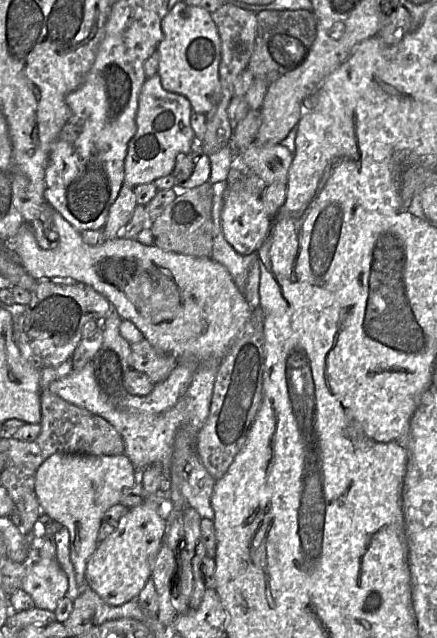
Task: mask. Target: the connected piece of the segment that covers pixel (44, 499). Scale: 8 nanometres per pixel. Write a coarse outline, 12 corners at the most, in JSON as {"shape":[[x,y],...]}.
{"shape":[[56,453],[41,510],[69,531],[81,593],[104,513],[138,472],[125,454]]}

